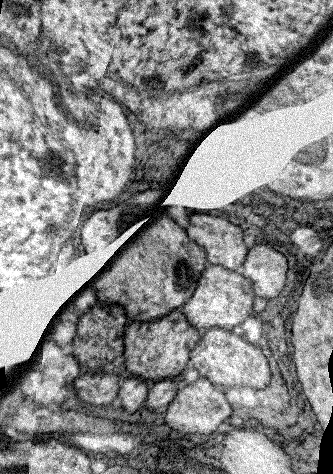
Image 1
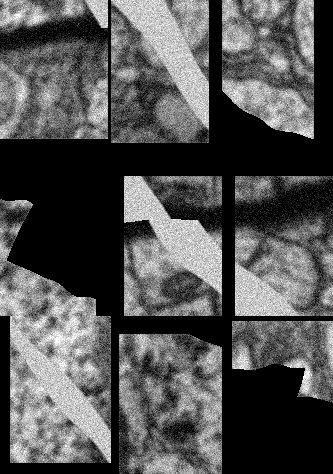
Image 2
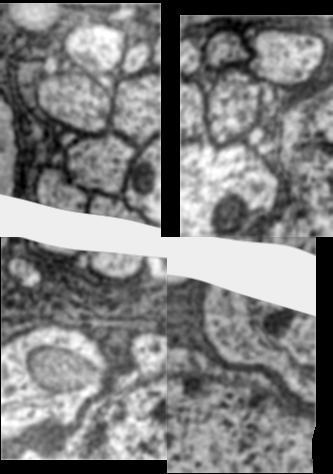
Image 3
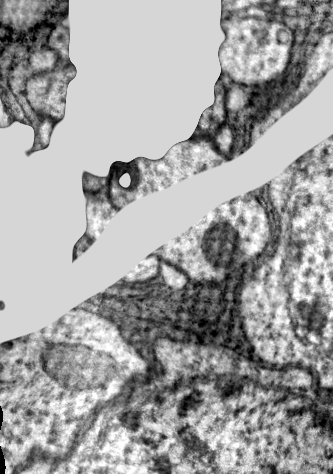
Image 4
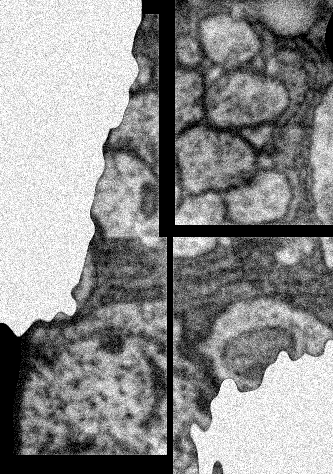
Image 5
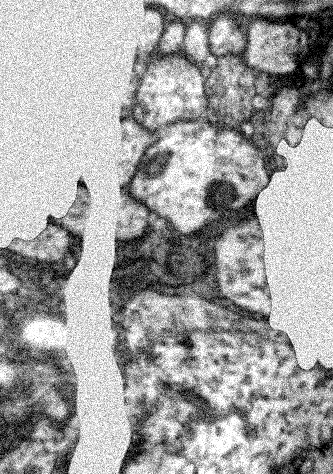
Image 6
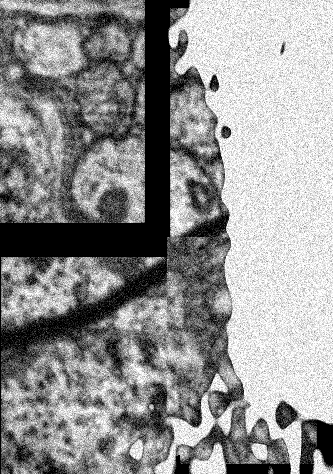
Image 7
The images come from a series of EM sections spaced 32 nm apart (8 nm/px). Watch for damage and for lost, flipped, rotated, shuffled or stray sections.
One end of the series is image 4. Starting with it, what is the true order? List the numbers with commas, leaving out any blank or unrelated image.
4, 1, 5, 3, 2, 7, 6

